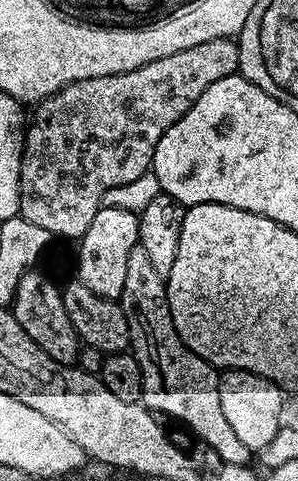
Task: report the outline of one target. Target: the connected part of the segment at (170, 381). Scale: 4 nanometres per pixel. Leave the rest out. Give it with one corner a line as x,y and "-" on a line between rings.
137,245
129,252
129,265
125,275
125,288
121,305
125,320
129,320
131,333
130,349
137,364
141,364
143,377
142,405
156,415
168,414
179,422
184,422
201,441
215,449
214,457
229,464
248,464
253,451
245,448
233,432
225,411
221,409
220,375
201,356
197,356
177,336
177,328
171,322
167,284
165,276
153,268
145,248

